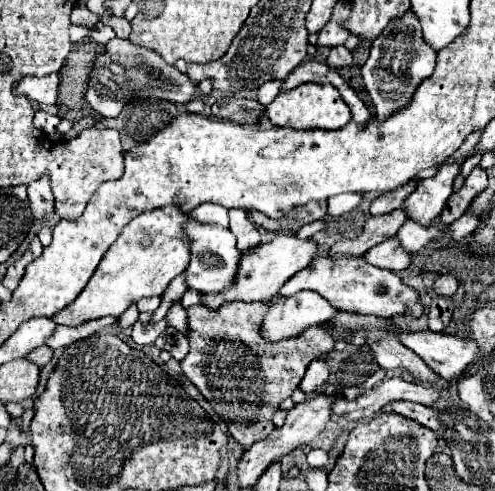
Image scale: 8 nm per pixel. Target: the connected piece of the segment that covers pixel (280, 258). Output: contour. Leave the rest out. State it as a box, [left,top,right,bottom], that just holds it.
[203,234,319,308]

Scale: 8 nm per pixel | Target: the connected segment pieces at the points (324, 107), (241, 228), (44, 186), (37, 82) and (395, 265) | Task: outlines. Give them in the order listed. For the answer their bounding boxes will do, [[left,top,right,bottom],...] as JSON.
[[267,84,349,130],[229,210,259,252],[27,176,57,220],[17,74,59,104],[363,238,411,272]]

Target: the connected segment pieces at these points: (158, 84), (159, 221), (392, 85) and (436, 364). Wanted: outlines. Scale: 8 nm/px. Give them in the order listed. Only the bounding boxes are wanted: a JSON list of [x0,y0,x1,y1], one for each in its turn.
[[85,38,199,118],[53,206,191,326],[361,10,437,120],[399,332,479,380]]

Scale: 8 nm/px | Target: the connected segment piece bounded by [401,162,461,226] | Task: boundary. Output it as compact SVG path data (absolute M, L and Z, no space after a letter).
M461 162L451 166L441 166L439 172L433 178L421 180L417 190L405 198L405 204L401 206L409 220L429 226L435 216L441 214L447 198L453 194L453 178L459 172Z

